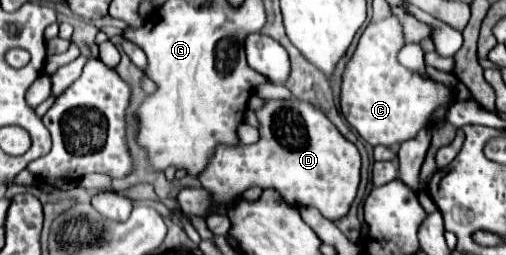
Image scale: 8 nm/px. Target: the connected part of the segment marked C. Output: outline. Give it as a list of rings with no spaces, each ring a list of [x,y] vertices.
[[[388,17],[378,23],[370,23],[362,33],[358,47],[348,61],[342,75],[340,107],[346,121],[356,127],[360,137],[372,147],[386,145],[397,149],[399,145],[430,125],[430,113],[452,99],[452,91],[442,83],[420,77],[418,73],[402,67],[396,59],[404,45],[400,23]]]

